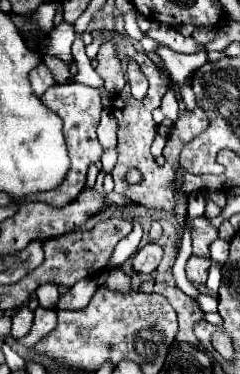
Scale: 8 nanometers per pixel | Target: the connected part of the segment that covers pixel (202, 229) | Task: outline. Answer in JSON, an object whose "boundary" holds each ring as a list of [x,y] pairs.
{"boundary":[[[203,216],[191,222],[193,228],[193,256],[209,258],[209,246],[217,238],[217,228],[213,228]]]}

